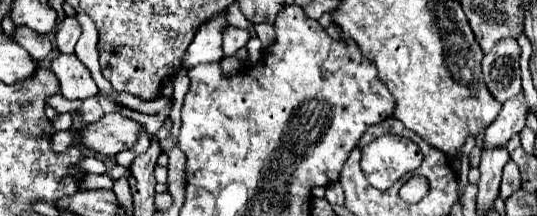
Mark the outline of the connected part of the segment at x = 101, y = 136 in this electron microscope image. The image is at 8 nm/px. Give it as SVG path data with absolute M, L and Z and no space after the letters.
M108 113L96 123L82 129L82 145L104 157L114 157L124 149L130 149L138 139L140 123L126 119L120 113Z

